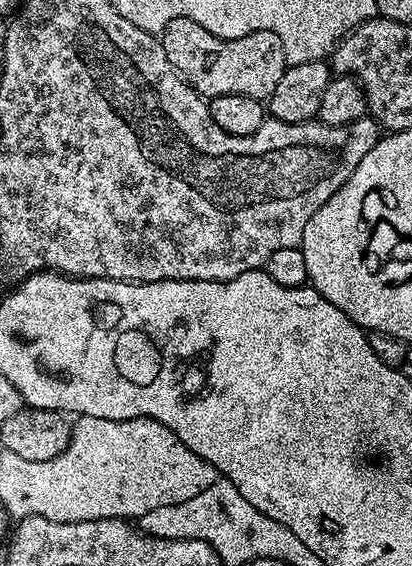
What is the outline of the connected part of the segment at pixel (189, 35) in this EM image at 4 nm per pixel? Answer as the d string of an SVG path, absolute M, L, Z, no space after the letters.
M177 18L162 29L160 41L168 60L172 60L172 68L176 68L182 75L182 79L207 100L225 94L239 94L240 96L252 96L259 100L268 100L272 96L272 91L276 89L280 76L284 76L287 68L284 44L280 44L280 36L276 36L276 32L261 30L239 38L221 38L208 32L208 28L200 28L196 20Z

